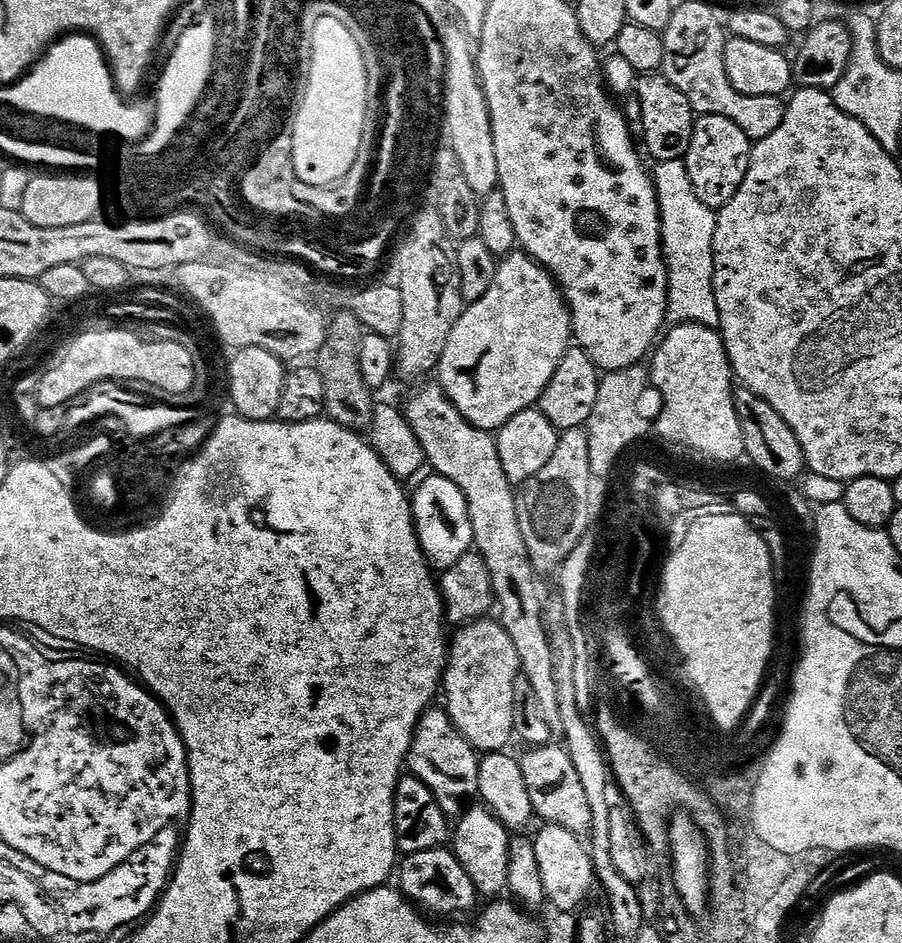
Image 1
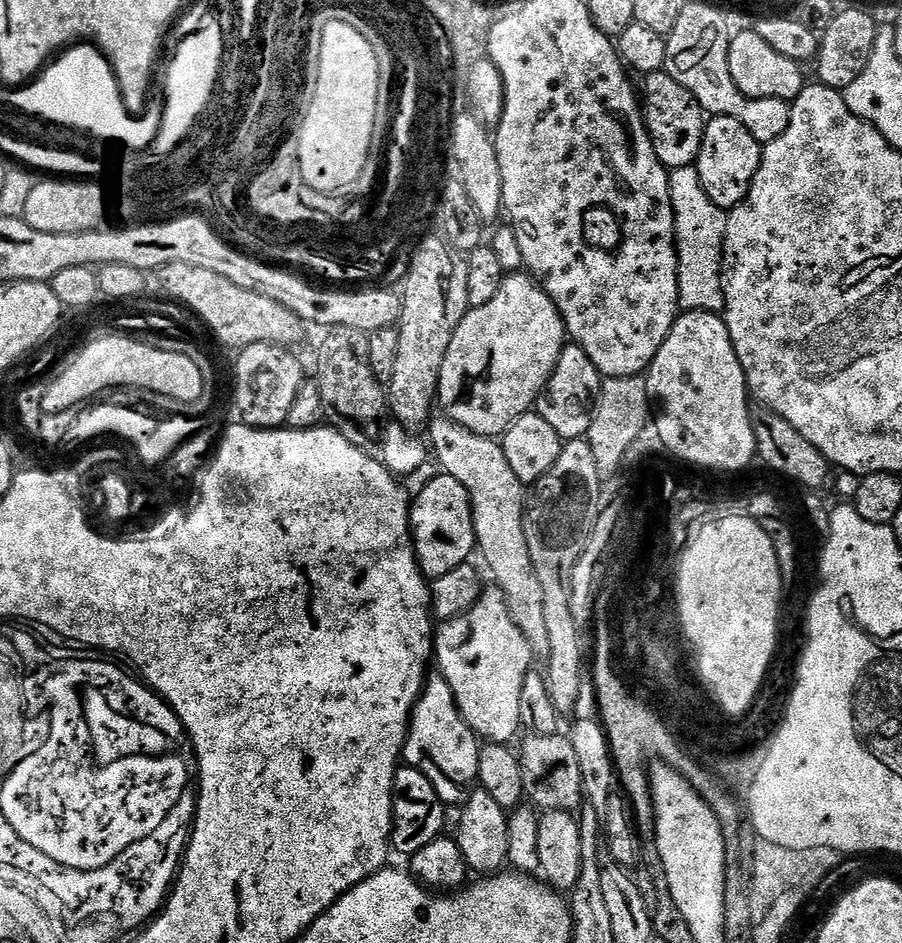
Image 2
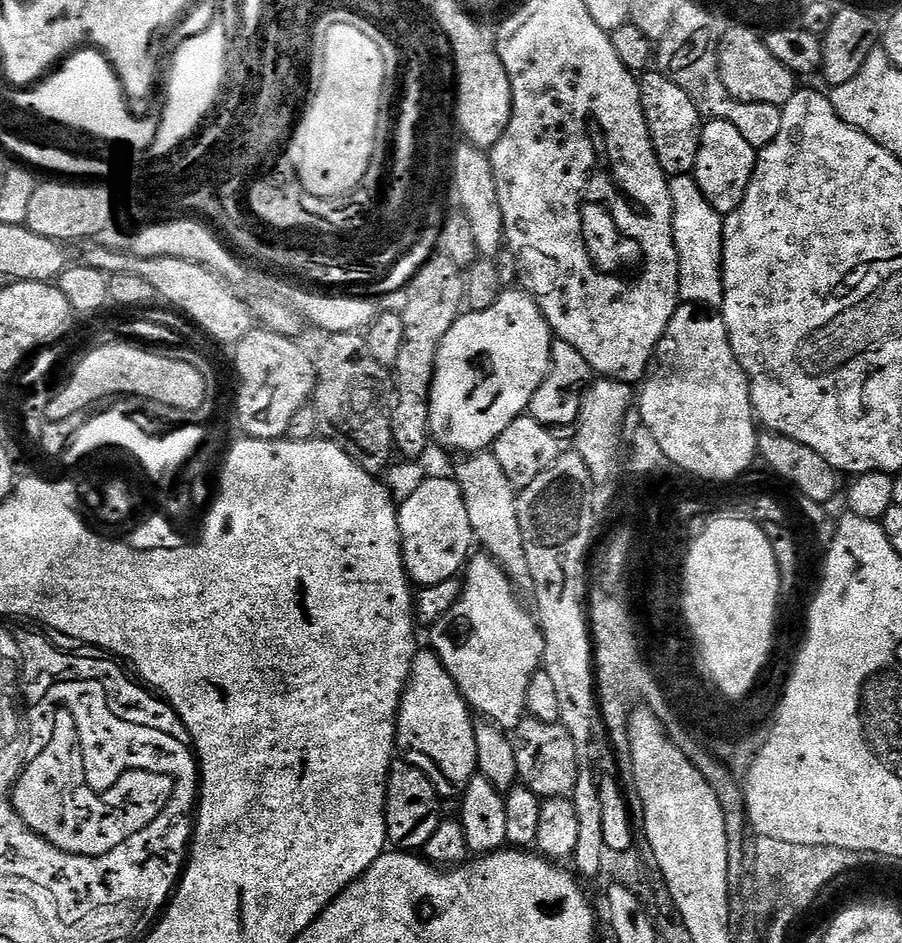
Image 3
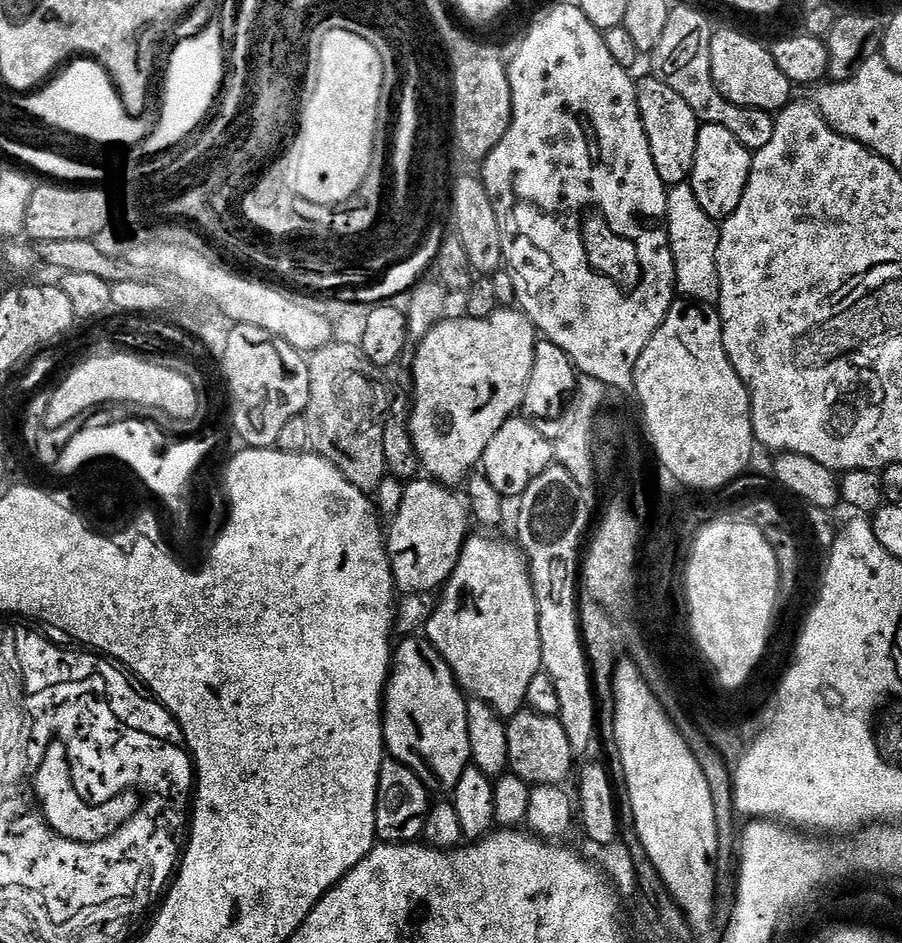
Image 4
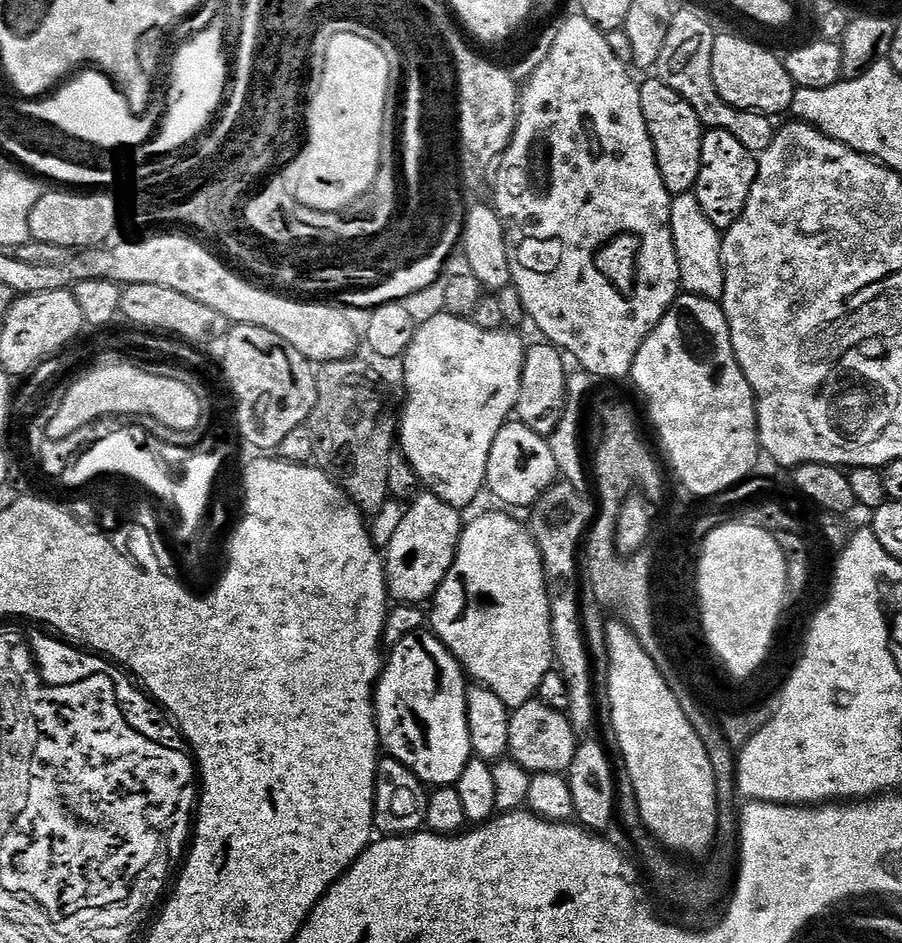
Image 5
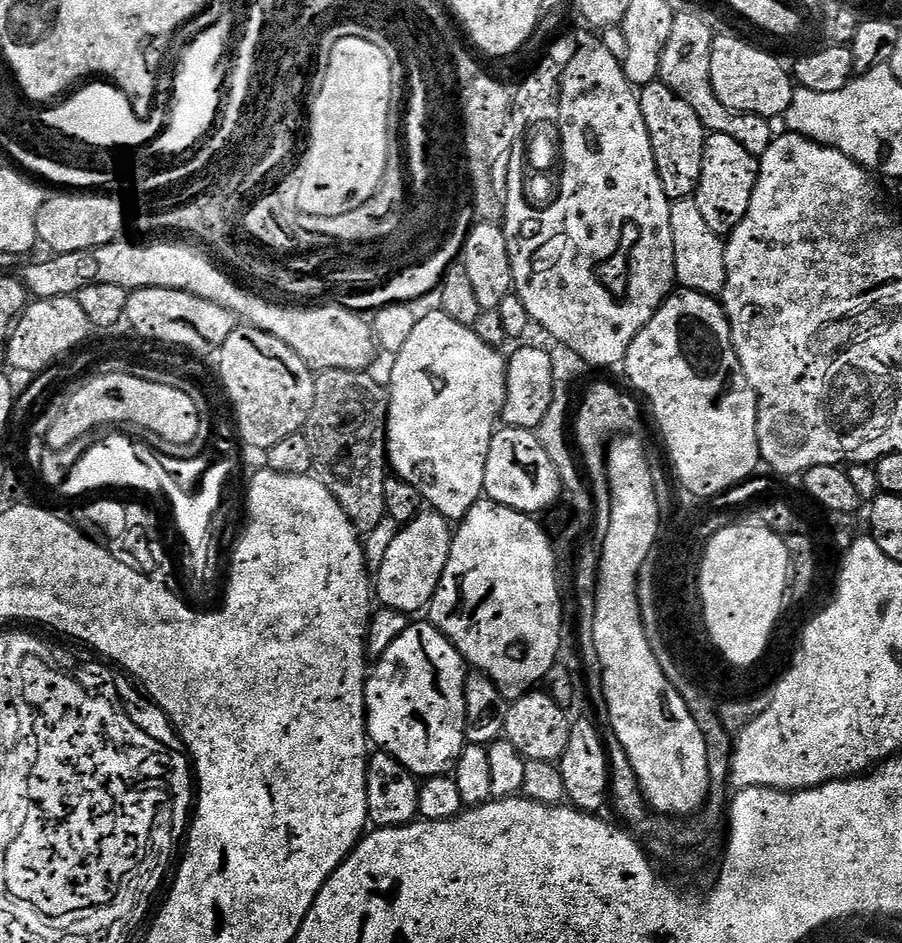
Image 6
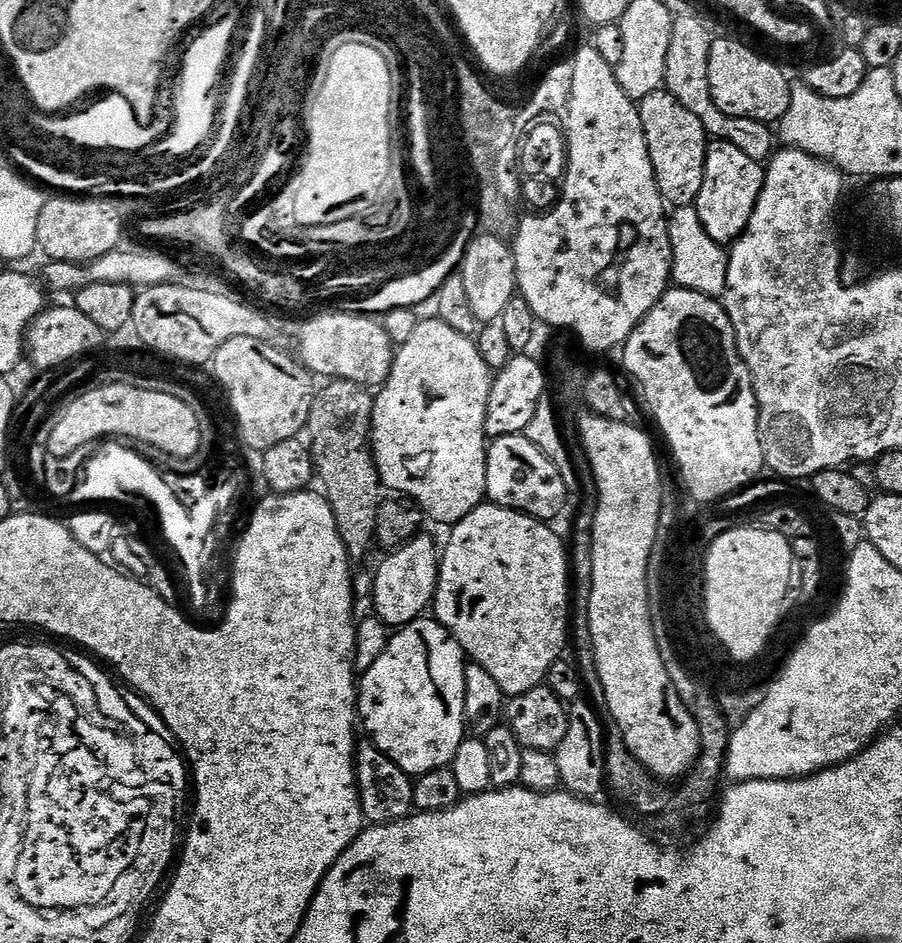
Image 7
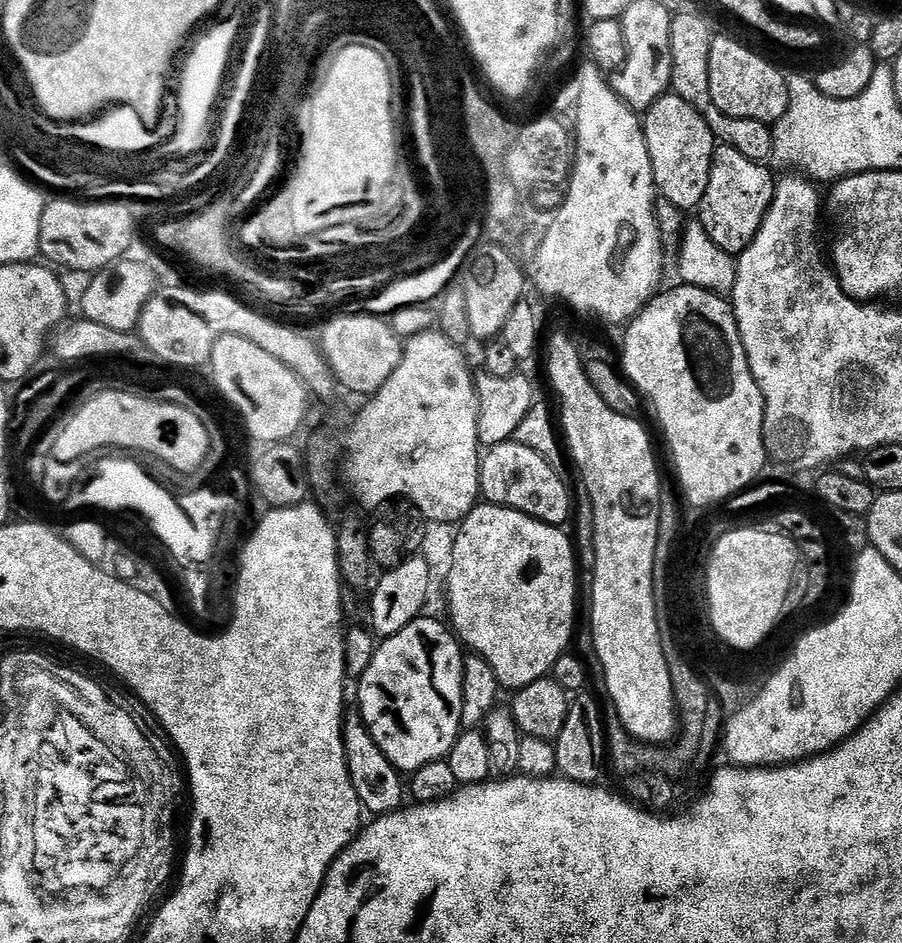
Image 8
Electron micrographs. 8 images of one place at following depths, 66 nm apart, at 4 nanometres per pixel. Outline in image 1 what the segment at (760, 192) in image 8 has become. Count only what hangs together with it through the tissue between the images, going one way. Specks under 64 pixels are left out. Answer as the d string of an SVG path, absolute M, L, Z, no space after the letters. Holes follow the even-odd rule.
M700 116L697 119L696 129L692 132L692 141L683 162L698 198L707 208L725 208L734 198L734 194L738 194L748 167L752 165L753 147L751 138L730 118Z

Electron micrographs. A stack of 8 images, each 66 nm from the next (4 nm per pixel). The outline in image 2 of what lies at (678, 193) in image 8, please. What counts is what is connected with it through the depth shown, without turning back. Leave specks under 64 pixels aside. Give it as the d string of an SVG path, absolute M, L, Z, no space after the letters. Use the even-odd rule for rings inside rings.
M661 70L658 72L649 72L643 77L644 80L644 96L642 92L642 115L648 130L648 136L652 139L652 149L654 154L664 165L665 169L686 168L695 165L696 155L700 149L700 143L704 137L704 125L706 123L705 113L691 94L682 86L678 86L678 82L674 82L674 78L670 78L667 72Z

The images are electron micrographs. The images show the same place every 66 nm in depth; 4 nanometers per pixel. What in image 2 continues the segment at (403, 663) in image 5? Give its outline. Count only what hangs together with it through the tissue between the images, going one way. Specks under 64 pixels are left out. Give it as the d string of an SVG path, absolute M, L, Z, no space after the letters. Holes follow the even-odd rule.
M439 674L432 675L425 679L424 690L416 701L416 707L412 709L402 760L407 767L417 768L426 774L426 778L430 778L435 792L446 806L459 805L469 789L477 783L482 744L462 718L446 678Z

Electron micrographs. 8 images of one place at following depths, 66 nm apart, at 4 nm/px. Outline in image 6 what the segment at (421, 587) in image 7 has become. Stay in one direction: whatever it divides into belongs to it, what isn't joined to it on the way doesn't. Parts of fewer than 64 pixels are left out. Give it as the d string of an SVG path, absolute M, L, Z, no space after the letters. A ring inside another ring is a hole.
M422 510L408 525L403 525L390 542L374 576L374 594L381 607L409 616L431 605L433 594L449 561L453 531L444 516Z

